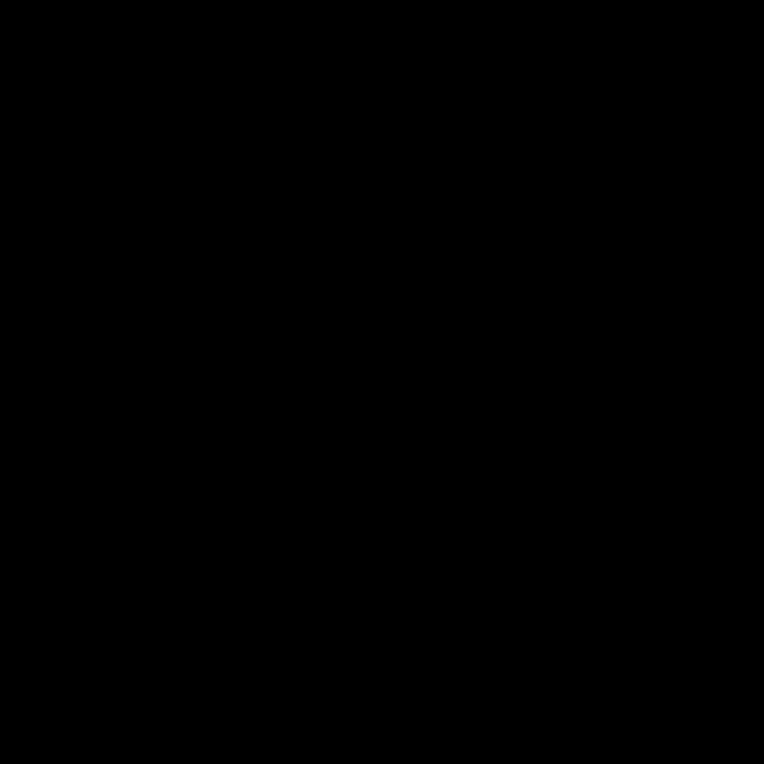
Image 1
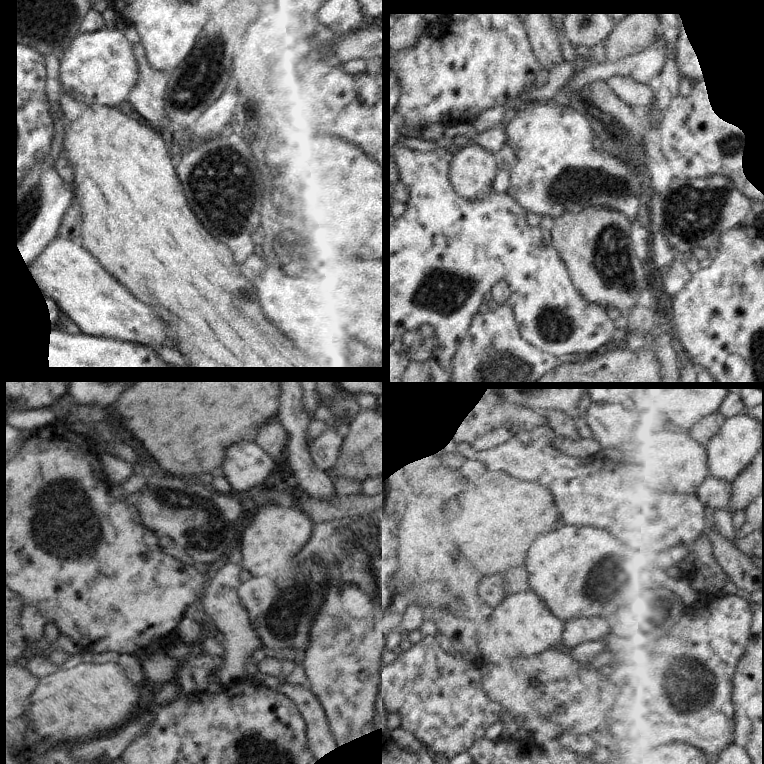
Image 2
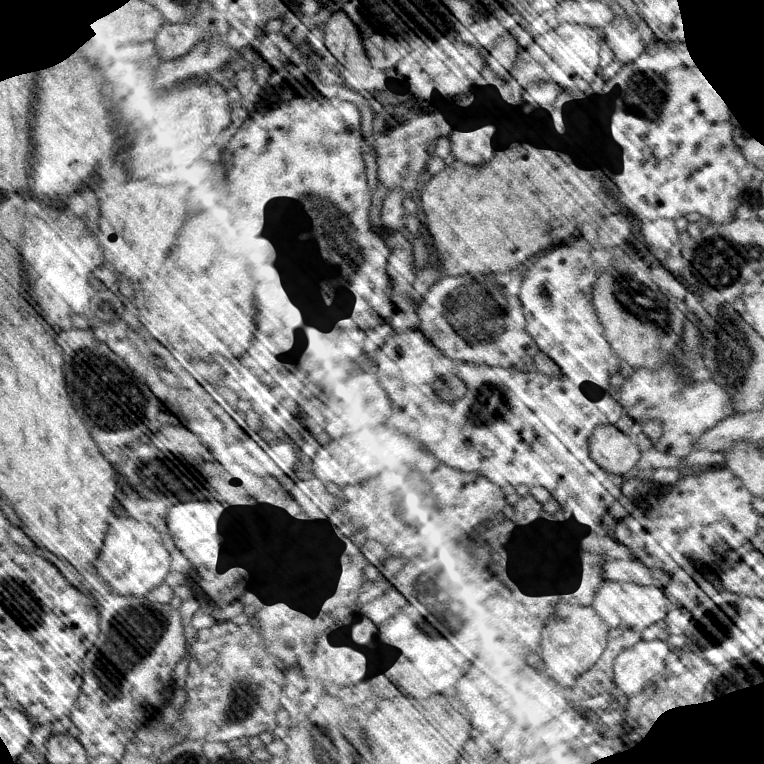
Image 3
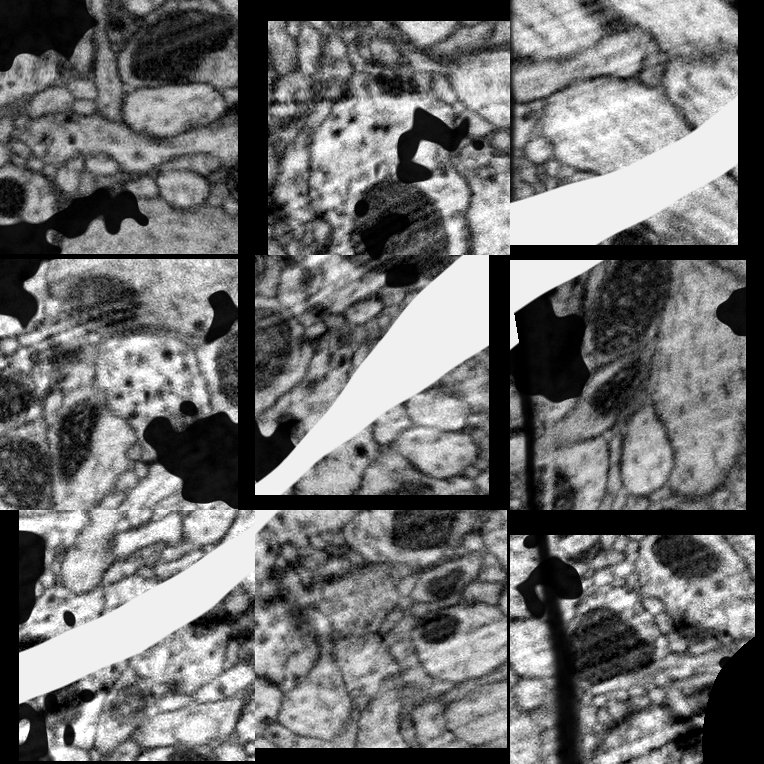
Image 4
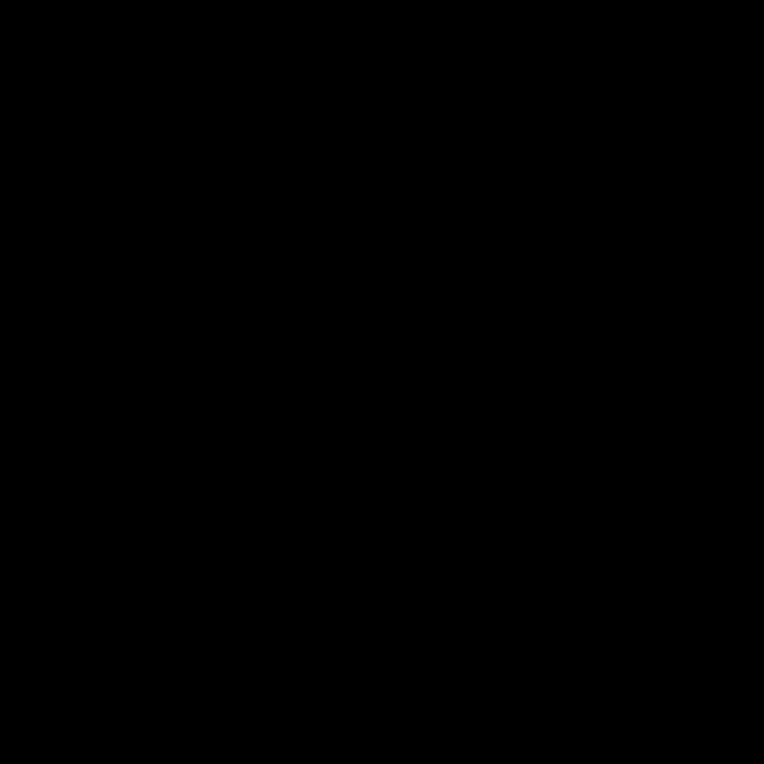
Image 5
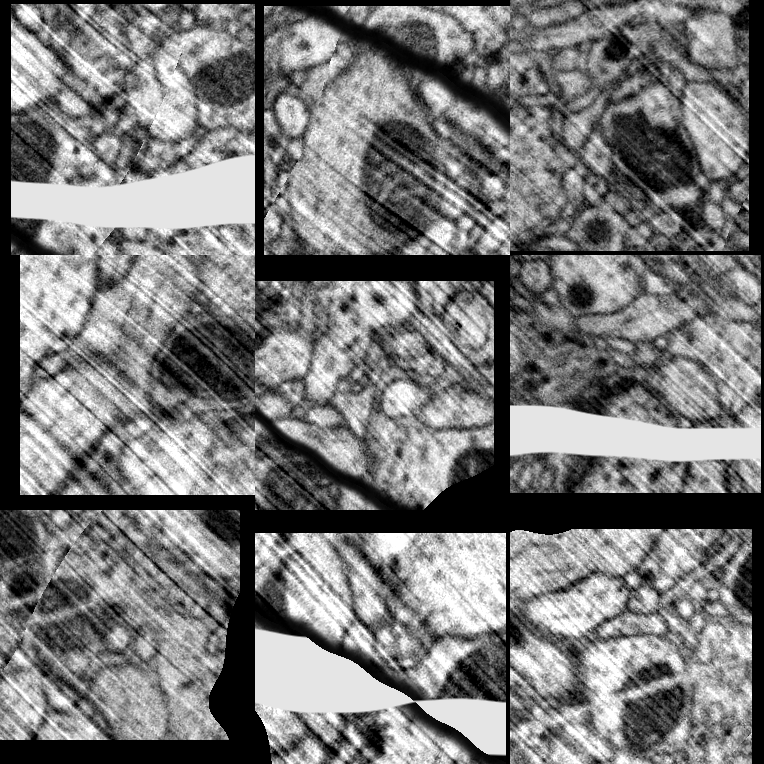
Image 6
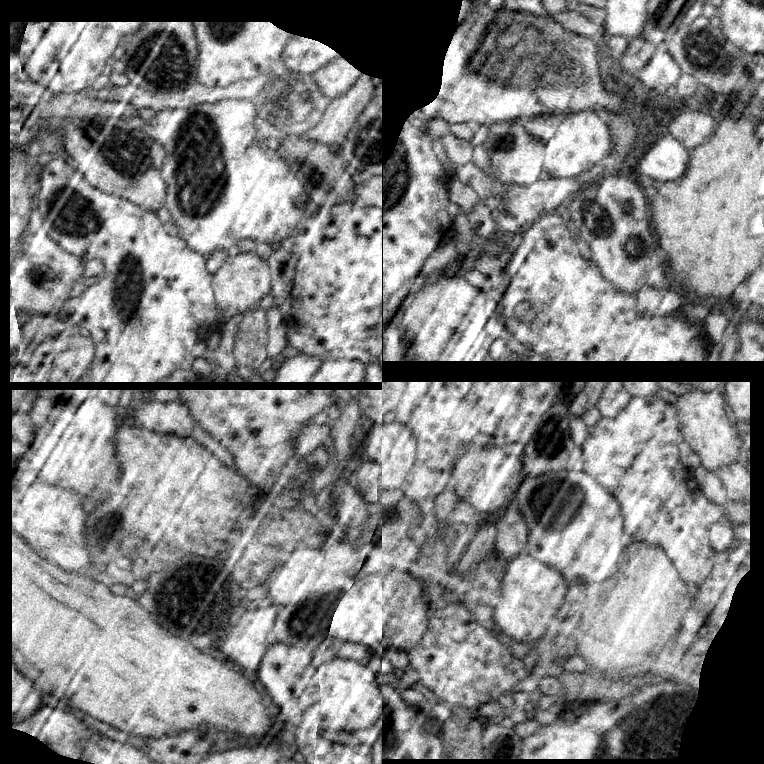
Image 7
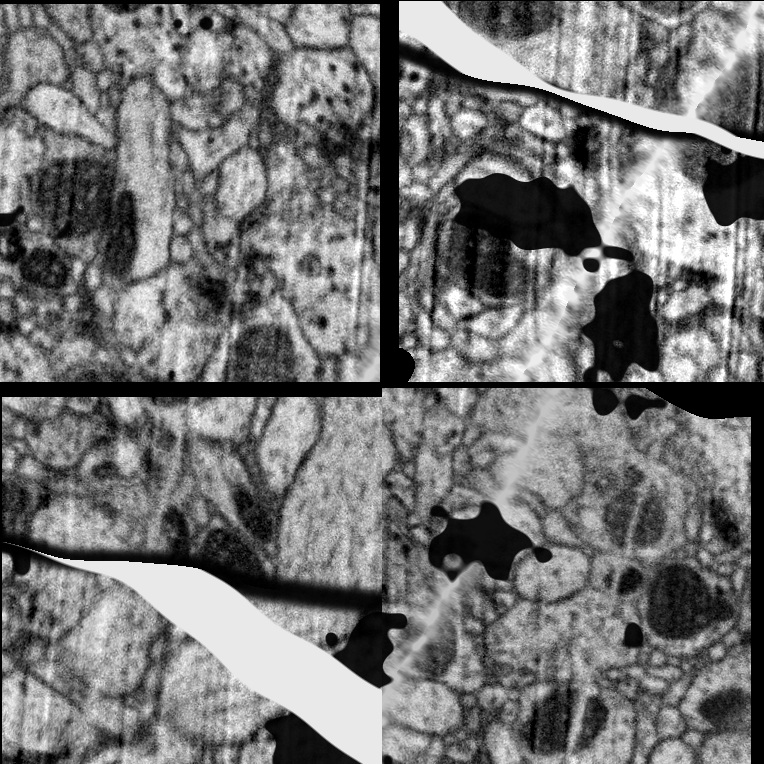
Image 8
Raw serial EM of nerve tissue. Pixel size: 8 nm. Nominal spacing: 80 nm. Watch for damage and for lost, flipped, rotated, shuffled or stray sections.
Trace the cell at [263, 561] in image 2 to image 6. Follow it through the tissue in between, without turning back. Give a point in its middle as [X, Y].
[724, 141]

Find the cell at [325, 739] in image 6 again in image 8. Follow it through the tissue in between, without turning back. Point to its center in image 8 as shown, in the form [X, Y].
[729, 333]

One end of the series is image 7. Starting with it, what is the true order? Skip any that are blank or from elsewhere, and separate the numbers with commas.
7, 2, 3, 4, 8, 6

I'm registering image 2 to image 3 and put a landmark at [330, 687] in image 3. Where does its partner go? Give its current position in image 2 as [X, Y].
[493, 617]

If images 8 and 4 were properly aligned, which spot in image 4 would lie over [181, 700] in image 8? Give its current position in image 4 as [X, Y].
[580, 116]

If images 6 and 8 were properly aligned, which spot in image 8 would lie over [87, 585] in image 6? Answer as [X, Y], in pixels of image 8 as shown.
[657, 503]

